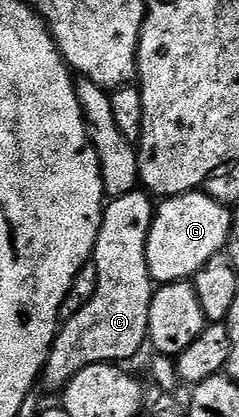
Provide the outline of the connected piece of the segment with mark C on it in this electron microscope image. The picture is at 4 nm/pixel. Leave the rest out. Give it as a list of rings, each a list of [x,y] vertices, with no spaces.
[[[141,188],[112,199],[104,207],[91,259],[91,267],[93,266],[94,272],[97,273],[97,287],[94,288],[93,295],[66,322],[64,319],[56,338],[53,339],[53,347],[49,349],[49,356],[43,367],[43,382],[45,378],[47,389],[60,391],[70,379],[88,366],[100,362],[124,363],[124,358],[135,357],[140,352],[141,345],[146,345],[145,325],[149,319],[155,283],[149,277],[149,269],[145,266],[145,235],[148,234],[149,224],[153,221],[154,209],[154,199]]]

